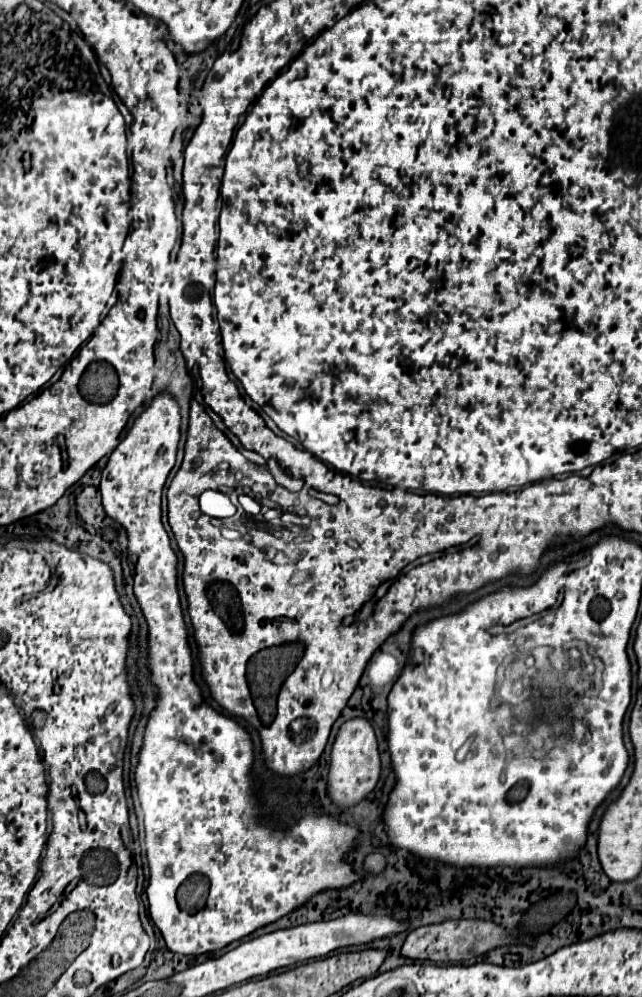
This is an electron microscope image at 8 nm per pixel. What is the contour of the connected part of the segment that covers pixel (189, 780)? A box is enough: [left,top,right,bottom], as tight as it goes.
[101,392,359,954]

